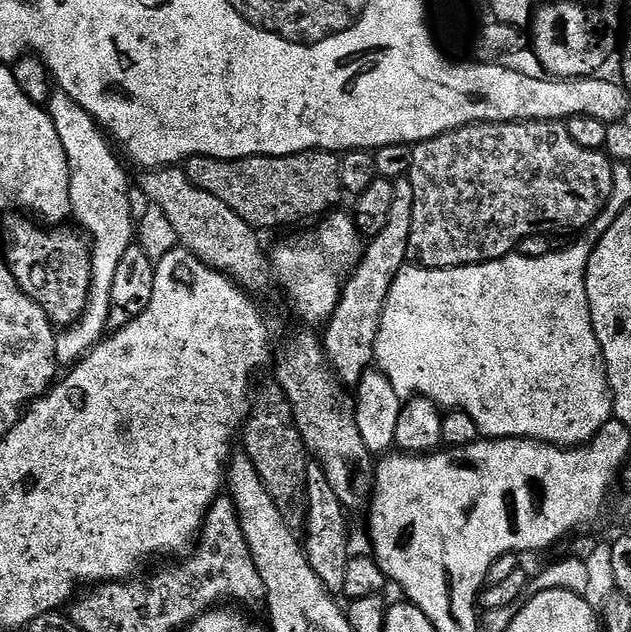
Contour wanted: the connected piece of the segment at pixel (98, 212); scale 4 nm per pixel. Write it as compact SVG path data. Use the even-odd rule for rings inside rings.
M57 89L49 98L47 110L55 129L59 129L59 141L63 141L63 153L67 153L73 206L71 215L74 220L77 218L81 222L80 230L87 236L93 253L87 309L77 323L58 334L55 345L58 364L68 369L78 359L82 359L94 345L106 338L109 327L111 284L115 281L115 272L123 253L127 253L127 249L135 242L135 213L133 217L133 203L129 200L129 175L121 168L122 160L114 144L87 113L87 109L71 101L71 97L67 97L65 91Z

